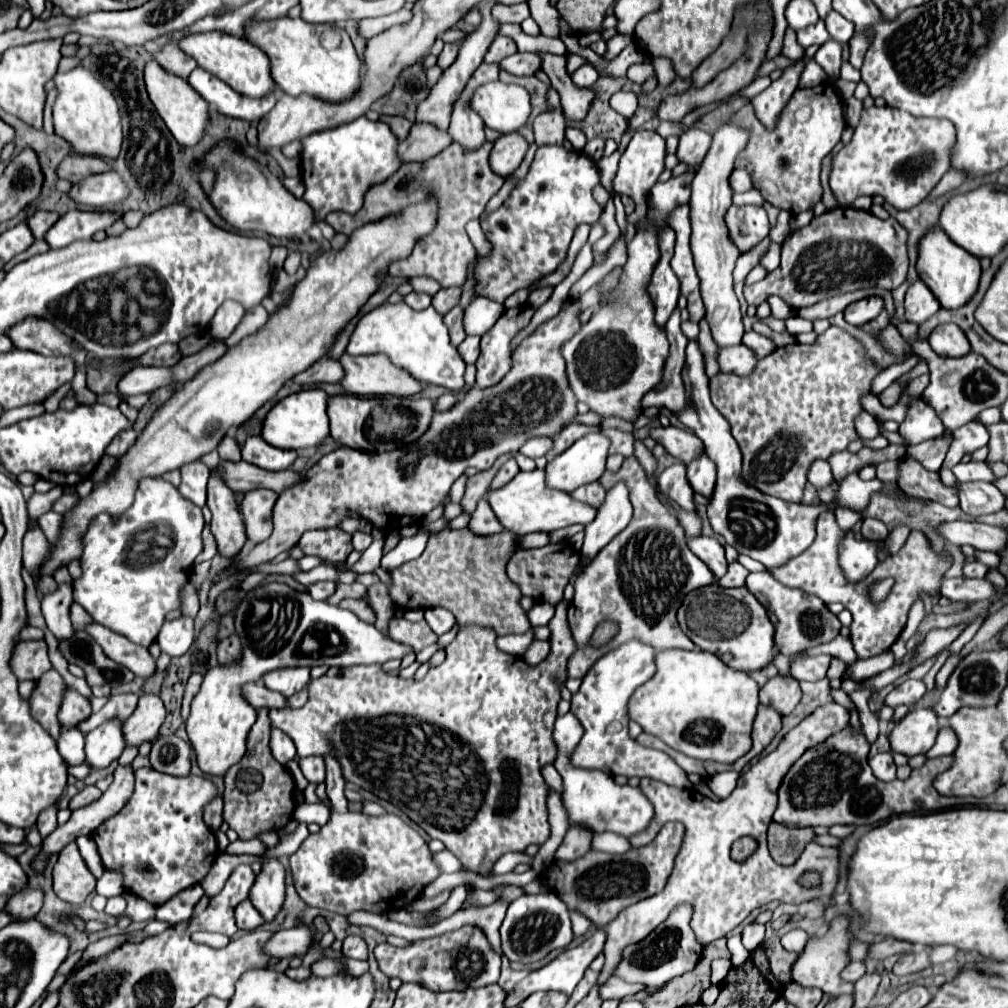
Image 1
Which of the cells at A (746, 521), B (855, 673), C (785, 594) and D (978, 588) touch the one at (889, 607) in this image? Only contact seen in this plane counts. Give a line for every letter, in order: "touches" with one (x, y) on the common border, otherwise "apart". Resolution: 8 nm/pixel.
A: touches (809, 545)
B: touches (873, 655)
C: touches (796, 587)
D: touches (940, 586)

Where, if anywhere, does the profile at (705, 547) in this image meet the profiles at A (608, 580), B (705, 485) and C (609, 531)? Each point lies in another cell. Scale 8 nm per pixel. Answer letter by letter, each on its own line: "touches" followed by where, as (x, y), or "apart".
A: touches (699, 558)
B: apart
C: apart

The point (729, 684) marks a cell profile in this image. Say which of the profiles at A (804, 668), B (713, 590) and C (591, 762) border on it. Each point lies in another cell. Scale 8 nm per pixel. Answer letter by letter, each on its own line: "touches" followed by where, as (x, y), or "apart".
A: apart
B: touches (722, 660)
C: touches (641, 685)

